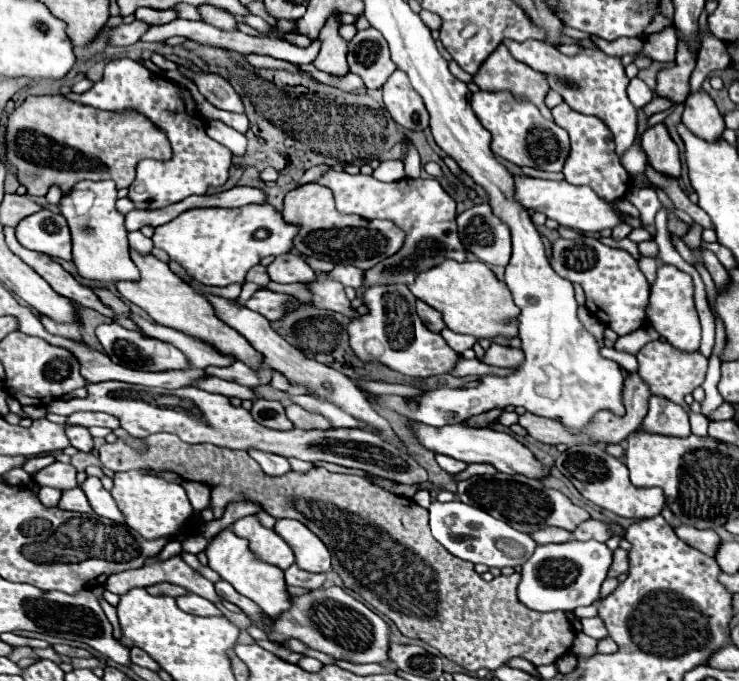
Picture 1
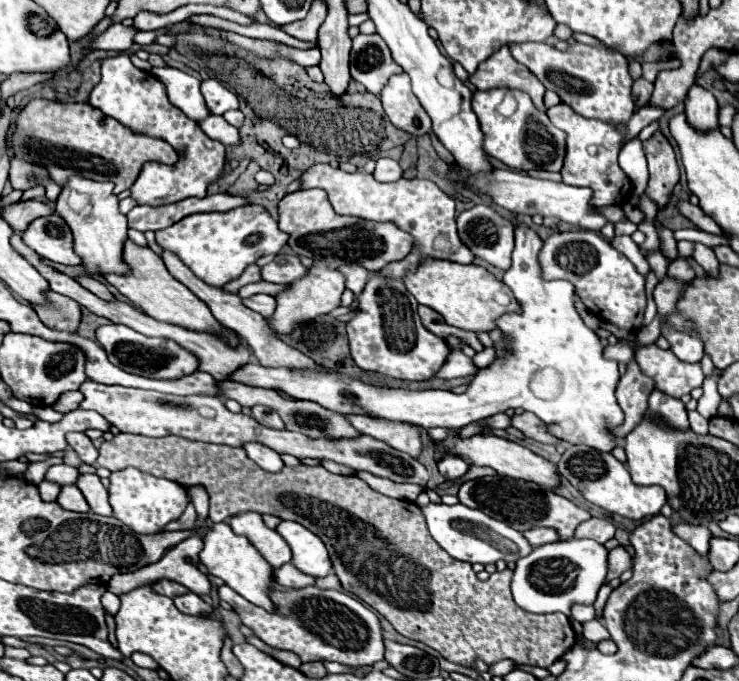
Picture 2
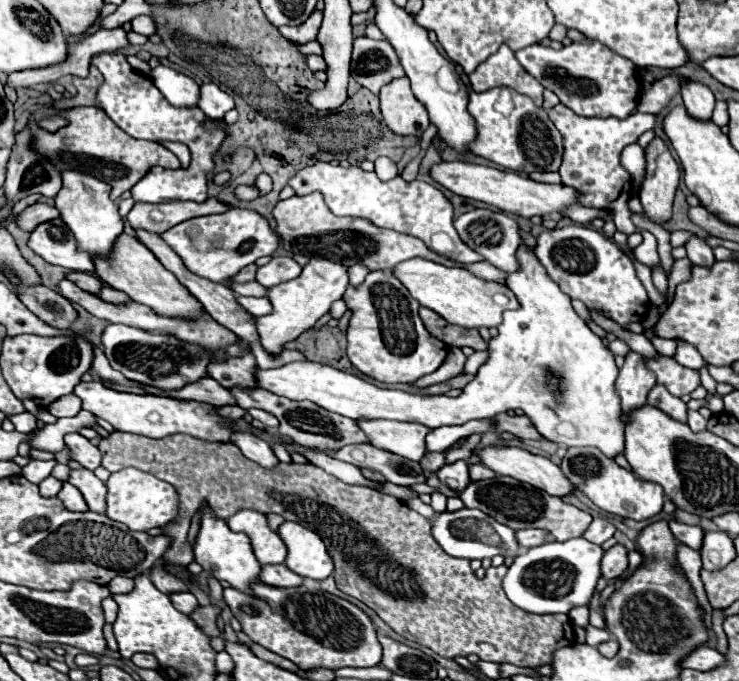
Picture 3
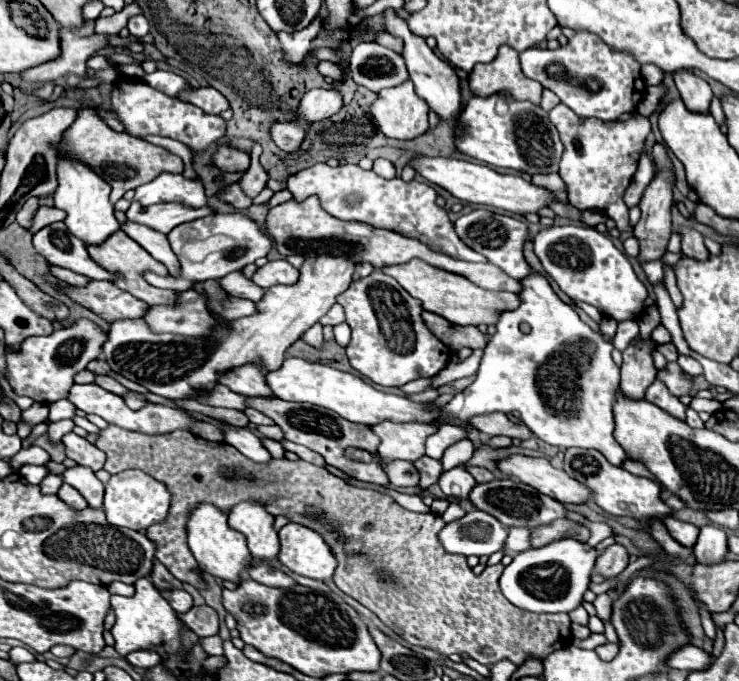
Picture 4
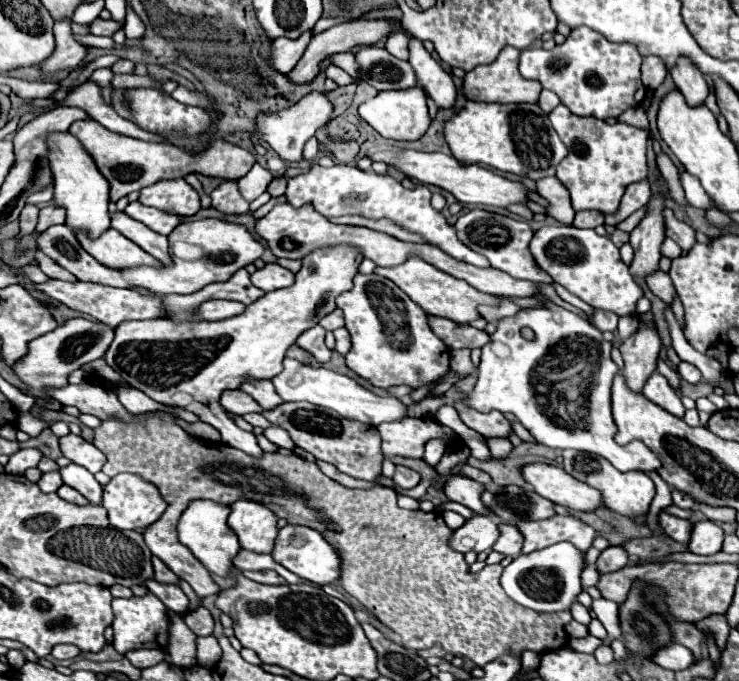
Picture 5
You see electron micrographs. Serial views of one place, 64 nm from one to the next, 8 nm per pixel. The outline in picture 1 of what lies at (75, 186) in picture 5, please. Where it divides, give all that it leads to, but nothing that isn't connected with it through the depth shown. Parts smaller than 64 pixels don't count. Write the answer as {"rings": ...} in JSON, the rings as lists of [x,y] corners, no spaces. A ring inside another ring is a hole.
{"rings":[[[84,180],[76,184],[76,190],[82,190],[82,196],[74,198],[74,188],[60,202],[60,212],[66,218],[72,234],[72,262],[78,268],[78,274],[90,282],[118,284],[118,282],[138,282],[140,272],[130,258],[128,236],[124,228],[124,216],[116,210],[116,186],[110,180],[92,182]]]}

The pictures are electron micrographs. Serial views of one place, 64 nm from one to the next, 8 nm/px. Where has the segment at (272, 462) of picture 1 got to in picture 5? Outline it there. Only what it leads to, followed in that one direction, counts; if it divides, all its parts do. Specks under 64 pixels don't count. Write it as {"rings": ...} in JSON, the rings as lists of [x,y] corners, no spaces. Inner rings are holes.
{"rings":[[[348,246],[322,248],[302,258],[302,268],[290,288],[266,292],[250,304],[244,314],[220,322],[172,324],[170,320],[130,320],[114,328],[114,340],[104,354],[130,386],[142,390],[152,400],[176,404],[200,416],[222,434],[222,442],[246,452],[248,456],[264,456],[254,432],[240,430],[228,412],[218,404],[222,390],[236,390],[244,376],[270,380],[282,372],[286,350],[308,328],[336,308],[336,296],[352,288],[352,278],[362,262],[360,252]]]}

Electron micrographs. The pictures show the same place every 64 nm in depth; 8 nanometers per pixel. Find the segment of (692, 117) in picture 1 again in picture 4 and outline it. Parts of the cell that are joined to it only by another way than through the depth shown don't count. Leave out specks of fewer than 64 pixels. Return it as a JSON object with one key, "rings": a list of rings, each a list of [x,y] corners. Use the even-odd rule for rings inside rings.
{"rings":[[[680,70],[674,74],[674,82],[676,82],[676,88],[678,88],[682,102],[686,104],[688,110],[698,112],[698,114],[710,110],[712,90],[706,80],[698,78],[686,70]]]}

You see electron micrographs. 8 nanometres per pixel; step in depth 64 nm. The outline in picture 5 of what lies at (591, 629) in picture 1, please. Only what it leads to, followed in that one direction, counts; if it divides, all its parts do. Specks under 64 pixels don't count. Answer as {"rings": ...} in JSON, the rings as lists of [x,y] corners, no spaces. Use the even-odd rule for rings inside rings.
{"rings":[[[586,636],[582,640],[570,640],[570,648],[574,648],[576,652],[588,652],[588,654],[592,654],[600,644],[602,640],[596,636]]]}

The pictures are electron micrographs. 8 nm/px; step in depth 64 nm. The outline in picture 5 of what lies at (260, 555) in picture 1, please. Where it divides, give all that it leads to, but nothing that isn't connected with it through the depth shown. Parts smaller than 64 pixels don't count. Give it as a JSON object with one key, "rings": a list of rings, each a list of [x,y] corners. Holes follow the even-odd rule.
{"rings":[[[238,500],[230,508],[228,524],[238,534],[240,546],[250,552],[270,554],[278,536],[278,518],[264,504],[250,500]]]}

